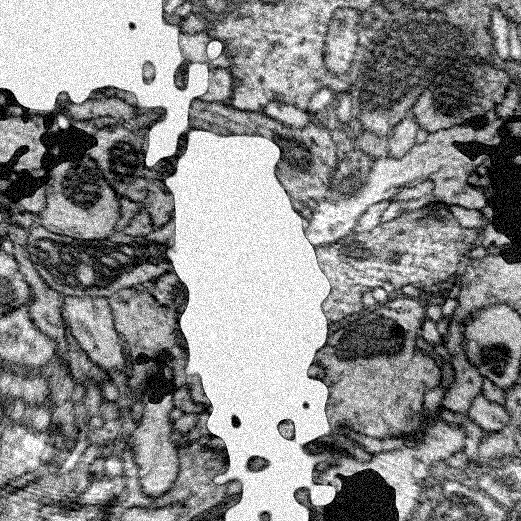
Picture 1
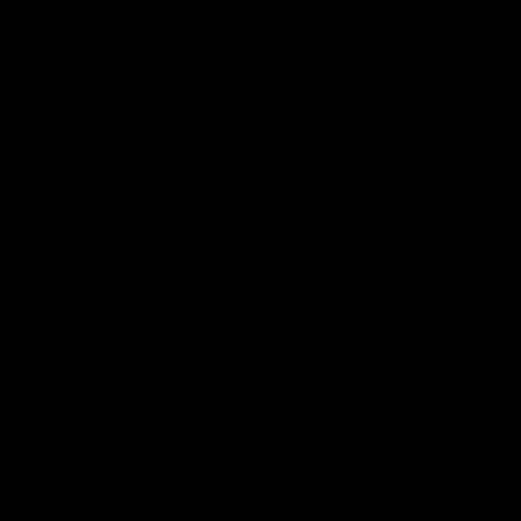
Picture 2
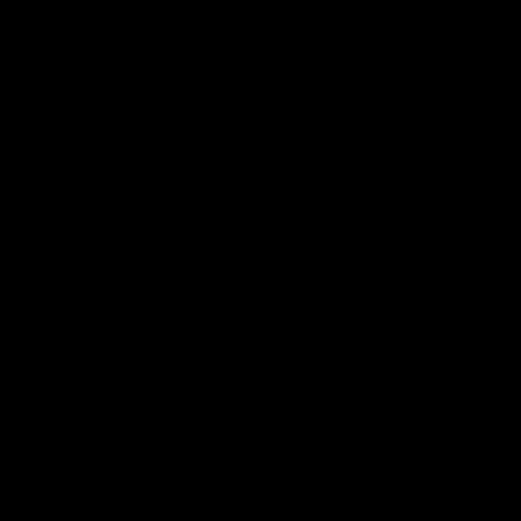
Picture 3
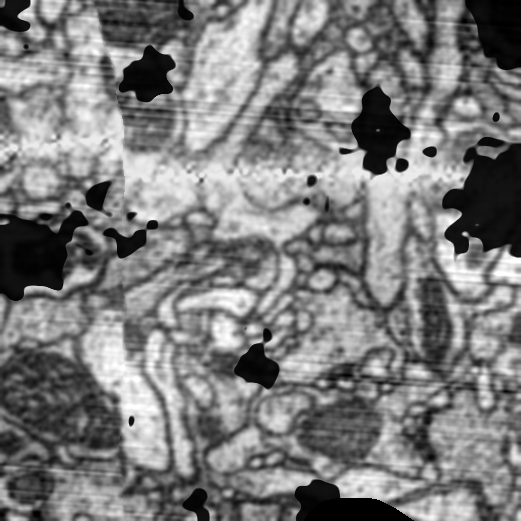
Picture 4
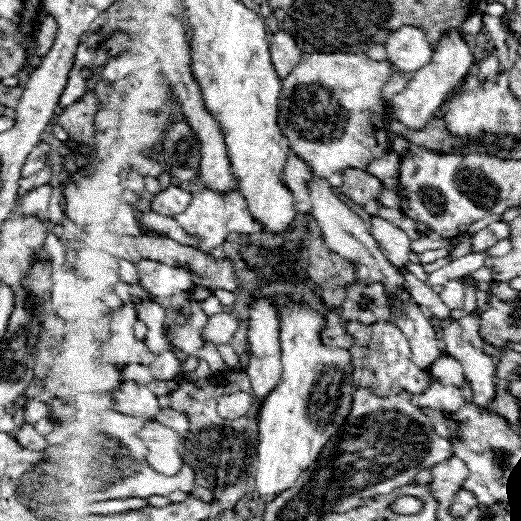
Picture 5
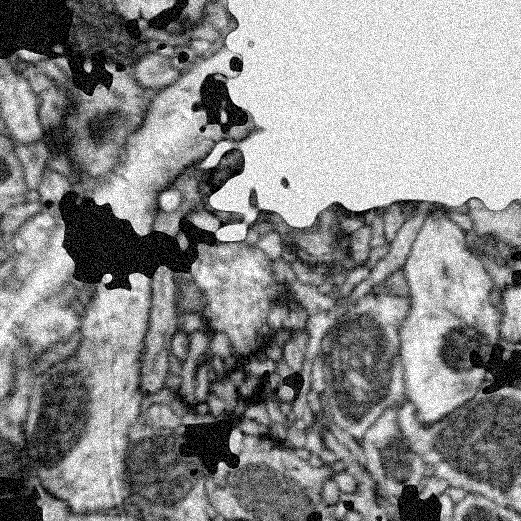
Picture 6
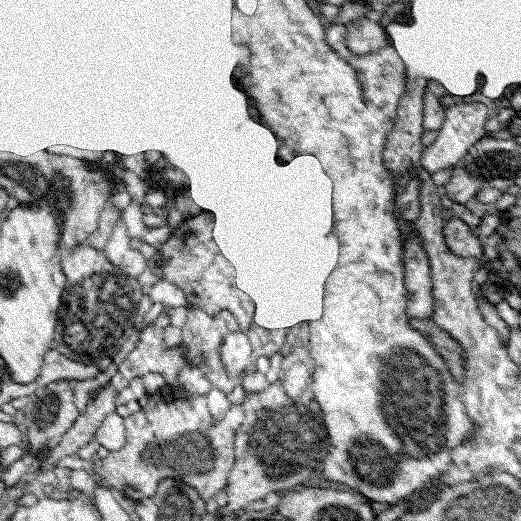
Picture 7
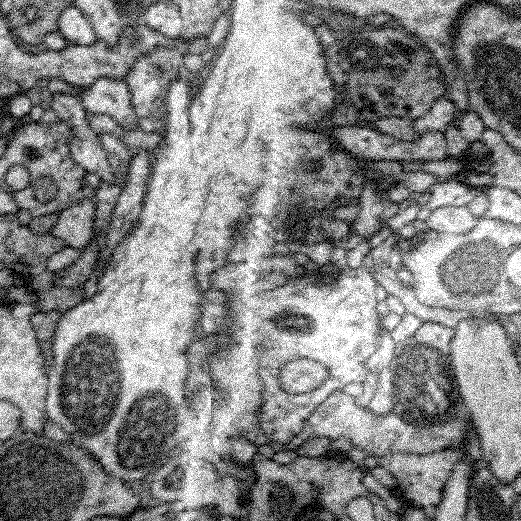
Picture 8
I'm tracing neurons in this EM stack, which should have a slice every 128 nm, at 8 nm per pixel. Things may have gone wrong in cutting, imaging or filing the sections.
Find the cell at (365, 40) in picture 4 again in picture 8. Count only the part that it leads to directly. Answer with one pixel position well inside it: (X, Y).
(137, 320)

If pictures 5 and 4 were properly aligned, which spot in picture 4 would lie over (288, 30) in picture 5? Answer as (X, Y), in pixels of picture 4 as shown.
(164, 25)

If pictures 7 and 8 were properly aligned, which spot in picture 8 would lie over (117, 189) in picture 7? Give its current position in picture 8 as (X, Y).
(408, 258)

